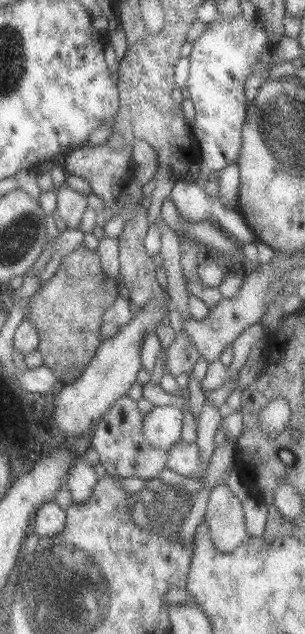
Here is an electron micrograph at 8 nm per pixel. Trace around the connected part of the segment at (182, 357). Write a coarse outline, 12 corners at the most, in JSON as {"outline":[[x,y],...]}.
{"outline":[[182,331],[166,349],[166,370],[172,378],[191,374],[198,358]]}

